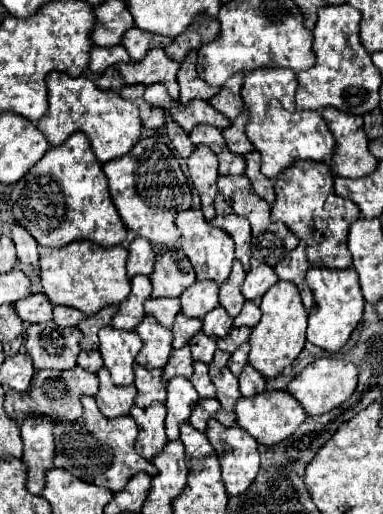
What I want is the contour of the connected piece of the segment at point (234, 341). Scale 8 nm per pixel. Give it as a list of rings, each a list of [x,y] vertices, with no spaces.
[[[238,327],[238,329],[232,329],[228,337],[222,337],[218,339],[218,349],[226,351],[226,353],[234,353],[242,343],[246,343],[250,337],[250,329],[248,327]]]

